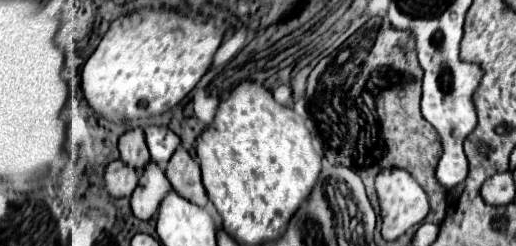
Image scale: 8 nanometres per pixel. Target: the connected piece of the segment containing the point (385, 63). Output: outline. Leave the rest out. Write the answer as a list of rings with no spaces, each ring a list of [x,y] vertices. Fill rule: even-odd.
[[[373,16],[311,70],[307,110],[323,140],[327,162],[353,168],[361,176],[373,206],[379,204],[373,176],[379,168],[401,166],[429,196],[431,212],[425,222],[441,224],[447,214],[447,188],[437,184],[435,168],[443,146],[437,130],[421,116],[421,80],[423,68],[417,60],[413,36],[393,28],[387,18]],[[365,44],[371,44],[367,58]]]

